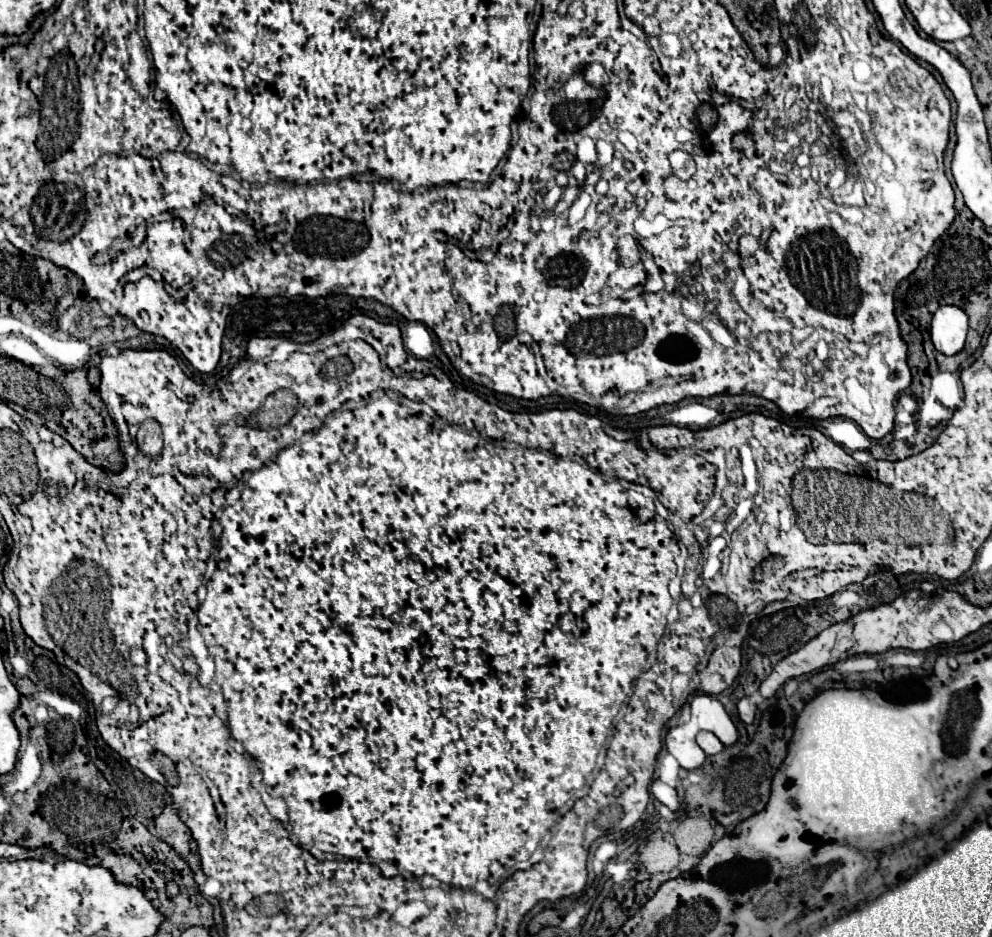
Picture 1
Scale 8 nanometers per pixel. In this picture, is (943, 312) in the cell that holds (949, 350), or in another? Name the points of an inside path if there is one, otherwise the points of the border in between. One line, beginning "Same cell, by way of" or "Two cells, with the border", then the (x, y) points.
Same cell, by way of (948, 331)

